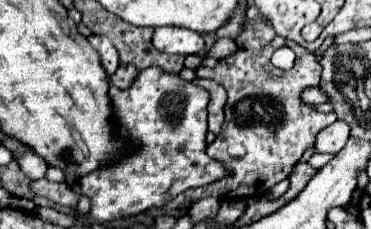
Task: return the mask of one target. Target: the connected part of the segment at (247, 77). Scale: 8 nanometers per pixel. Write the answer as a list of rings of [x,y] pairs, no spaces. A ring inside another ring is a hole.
[[[245,19],[243,25],[243,32],[235,39],[237,51],[233,55],[221,59],[215,67],[197,69],[199,77],[213,79],[221,83],[227,91],[225,125],[217,135],[217,139],[207,147],[207,153],[219,159],[233,175],[207,187],[189,189],[173,197],[161,207],[161,211],[165,213],[171,213],[187,199],[203,199],[203,197],[243,199],[263,195],[279,181],[289,179],[301,155],[315,143],[317,133],[337,119],[335,113],[319,113],[309,109],[301,99],[303,89],[319,87],[321,83],[321,63],[317,61],[317,53],[307,51],[305,55],[297,57],[293,69],[281,71],[273,67],[269,59],[273,51],[285,47],[287,41],[279,37],[275,29],[263,19]],[[235,143],[241,143],[245,147],[245,155],[239,159],[229,155],[229,149]]]

